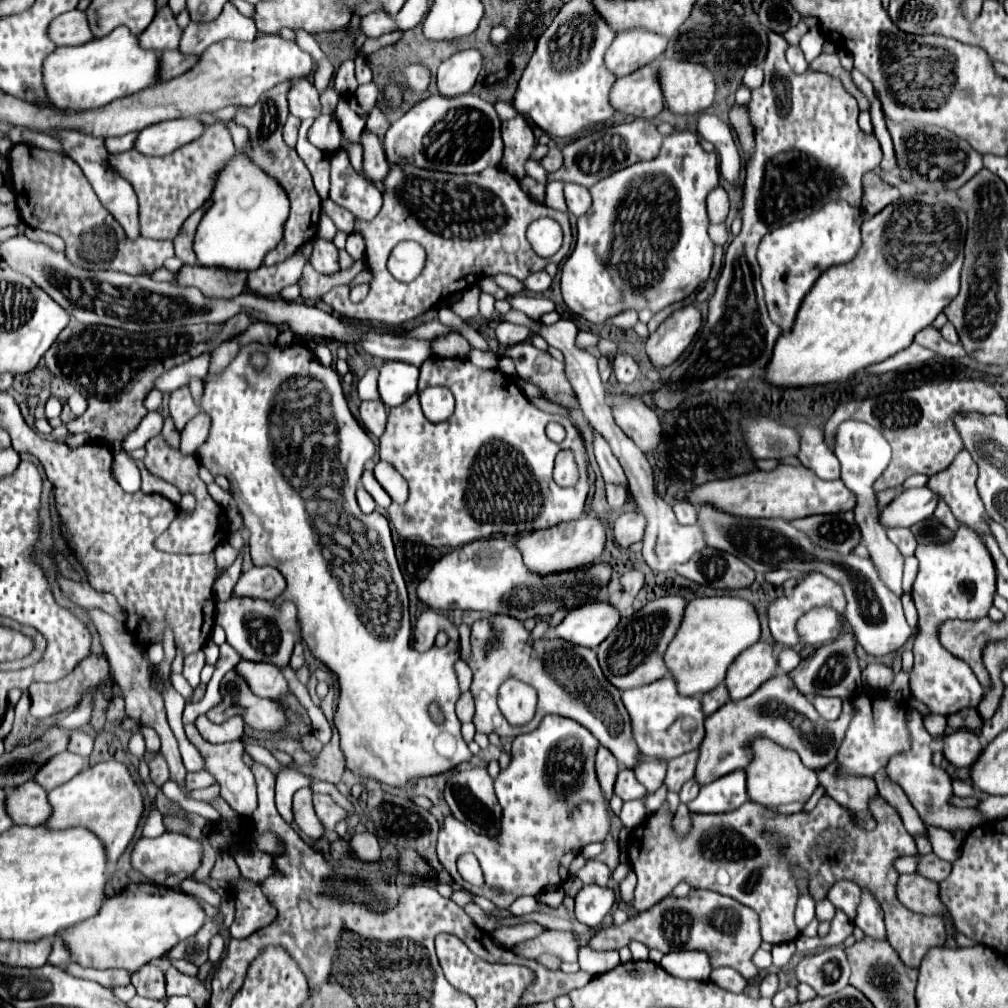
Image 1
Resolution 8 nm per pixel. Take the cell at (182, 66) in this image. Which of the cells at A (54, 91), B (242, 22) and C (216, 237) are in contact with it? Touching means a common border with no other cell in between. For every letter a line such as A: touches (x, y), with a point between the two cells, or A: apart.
A: touches (162, 65)
B: touches (188, 53)
C: apart

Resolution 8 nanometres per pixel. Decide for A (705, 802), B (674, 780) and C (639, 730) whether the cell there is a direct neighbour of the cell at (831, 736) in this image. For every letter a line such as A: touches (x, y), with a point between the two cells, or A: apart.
A: touches (722, 776)
B: touches (695, 764)
C: touches (704, 732)

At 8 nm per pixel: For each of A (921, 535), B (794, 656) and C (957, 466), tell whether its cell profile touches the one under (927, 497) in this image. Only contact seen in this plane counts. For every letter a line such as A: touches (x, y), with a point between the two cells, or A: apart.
A: touches (921, 520)
B: apart
C: touches (935, 491)

